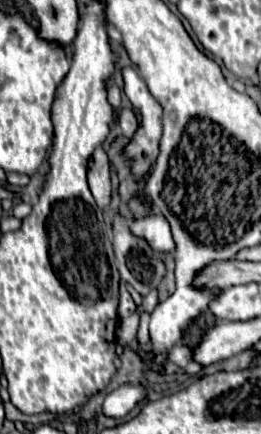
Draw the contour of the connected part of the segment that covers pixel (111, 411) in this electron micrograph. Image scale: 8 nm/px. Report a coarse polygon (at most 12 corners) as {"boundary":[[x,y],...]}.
{"boundary":[[122,385],[106,395],[102,413],[124,417],[144,387]]}

